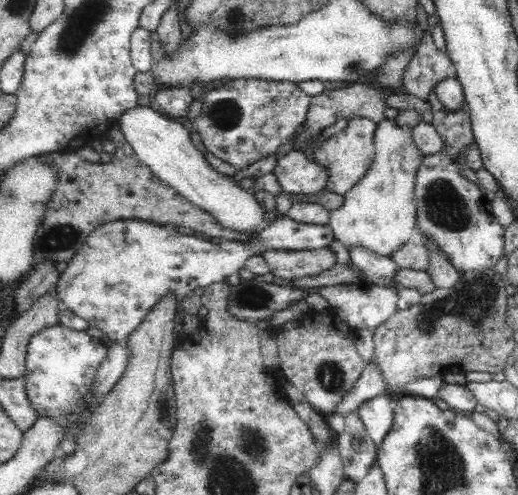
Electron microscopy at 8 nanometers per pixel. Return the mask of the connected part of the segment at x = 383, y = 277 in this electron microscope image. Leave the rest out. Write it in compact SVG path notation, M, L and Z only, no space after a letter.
M351 246L347 248L347 252L351 266L357 266L365 274L367 284L371 282L371 284L393 288L393 276L397 272L397 264L389 256L375 254L365 246Z

